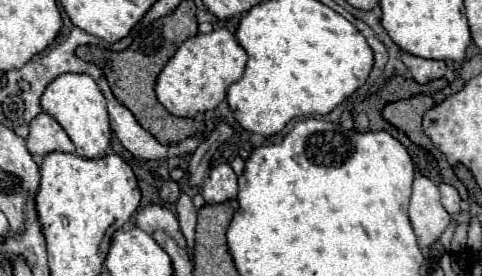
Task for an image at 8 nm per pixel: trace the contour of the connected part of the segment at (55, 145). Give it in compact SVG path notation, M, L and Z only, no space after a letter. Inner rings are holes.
M46 112L38 114L30 122L30 134L28 134L28 150L30 154L46 156L50 152L74 152L74 144L70 142L64 128Z

